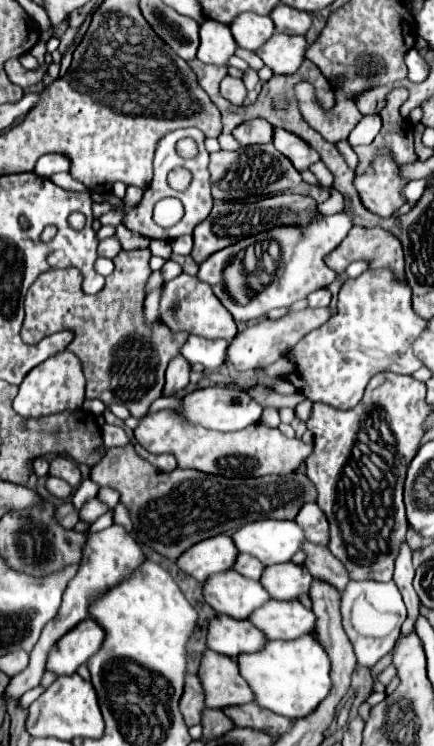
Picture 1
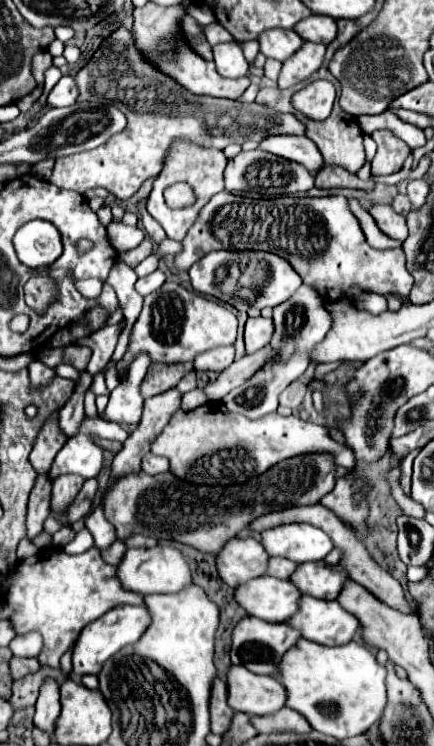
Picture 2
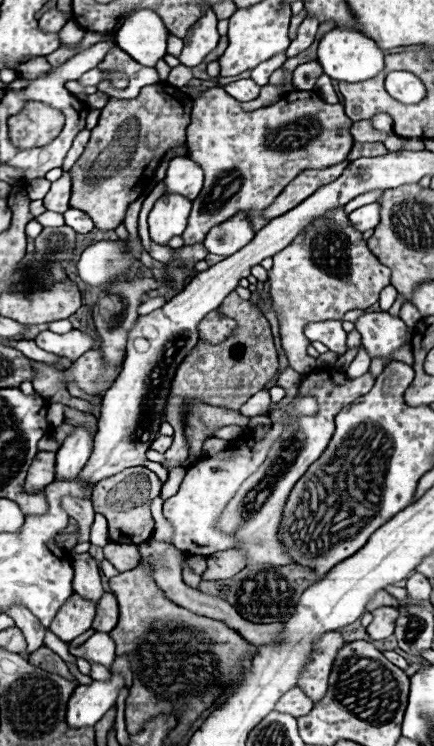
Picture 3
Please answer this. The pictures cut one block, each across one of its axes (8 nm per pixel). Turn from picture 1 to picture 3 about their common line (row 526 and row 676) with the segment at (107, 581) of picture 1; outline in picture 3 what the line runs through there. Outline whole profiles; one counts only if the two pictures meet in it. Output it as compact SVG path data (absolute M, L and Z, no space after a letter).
M110 672L108 680L92 680L88 686L80 684L68 702L68 724L74 728L94 726L116 704L122 688L124 678L116 672Z

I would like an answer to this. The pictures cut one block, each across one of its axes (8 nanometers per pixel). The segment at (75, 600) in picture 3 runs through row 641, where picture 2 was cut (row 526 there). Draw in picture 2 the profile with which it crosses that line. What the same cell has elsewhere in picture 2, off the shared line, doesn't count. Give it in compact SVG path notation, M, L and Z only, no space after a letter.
M58 476L52 480L52 516L64 526L70 528L70 520L66 518L68 508L76 500L84 480L78 476Z

